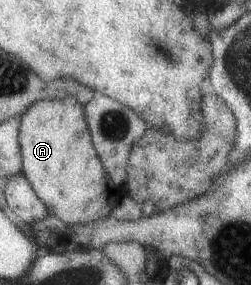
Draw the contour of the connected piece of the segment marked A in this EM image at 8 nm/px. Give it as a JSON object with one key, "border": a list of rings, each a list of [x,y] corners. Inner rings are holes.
{"border":[[[72,97],[46,98],[32,103],[20,118],[18,144],[20,146],[21,172],[30,183],[36,196],[46,205],[50,215],[69,225],[84,225],[110,216],[114,204],[123,194],[109,178],[92,146],[91,136],[84,118],[83,105]]]}

